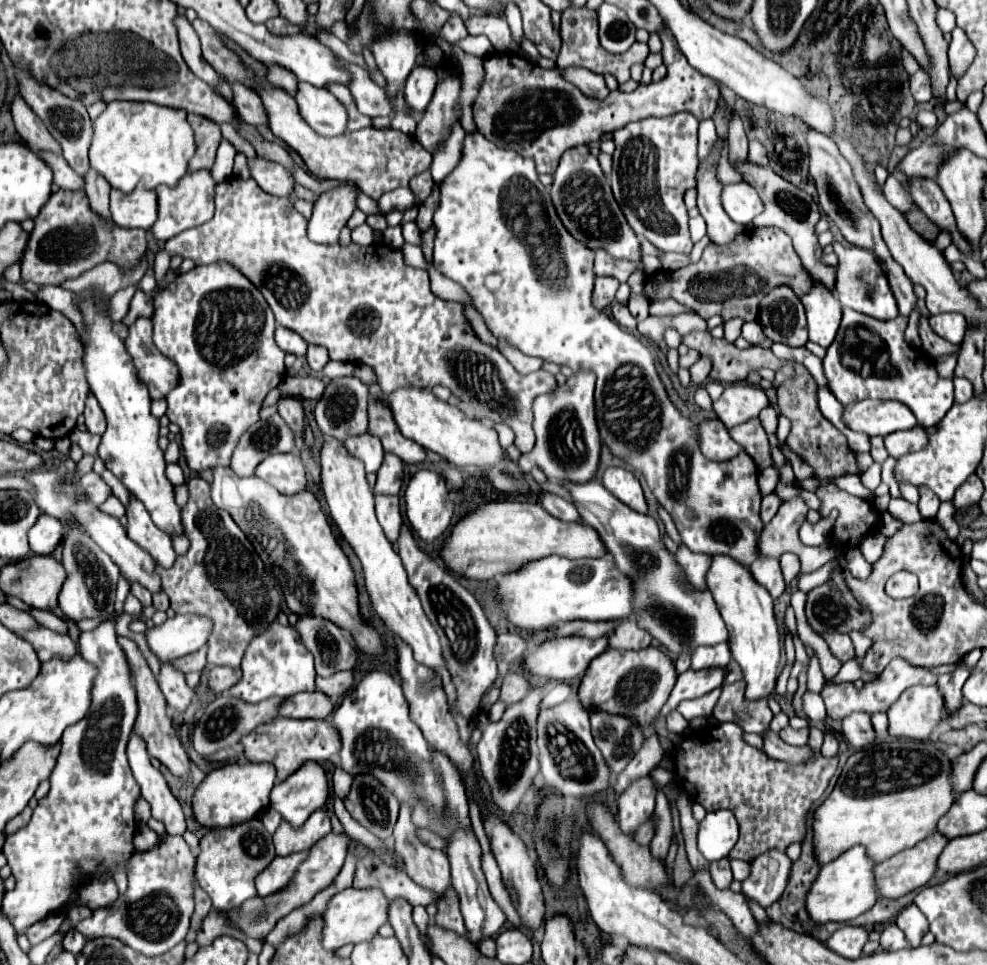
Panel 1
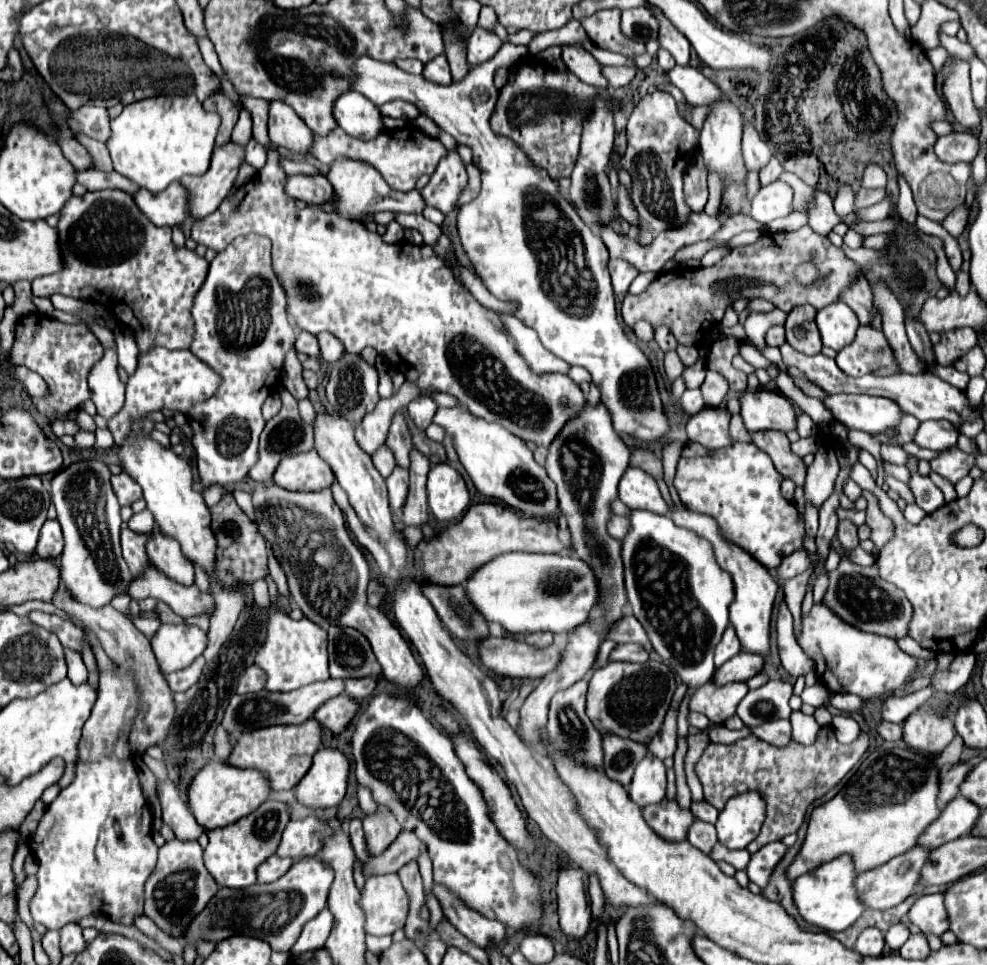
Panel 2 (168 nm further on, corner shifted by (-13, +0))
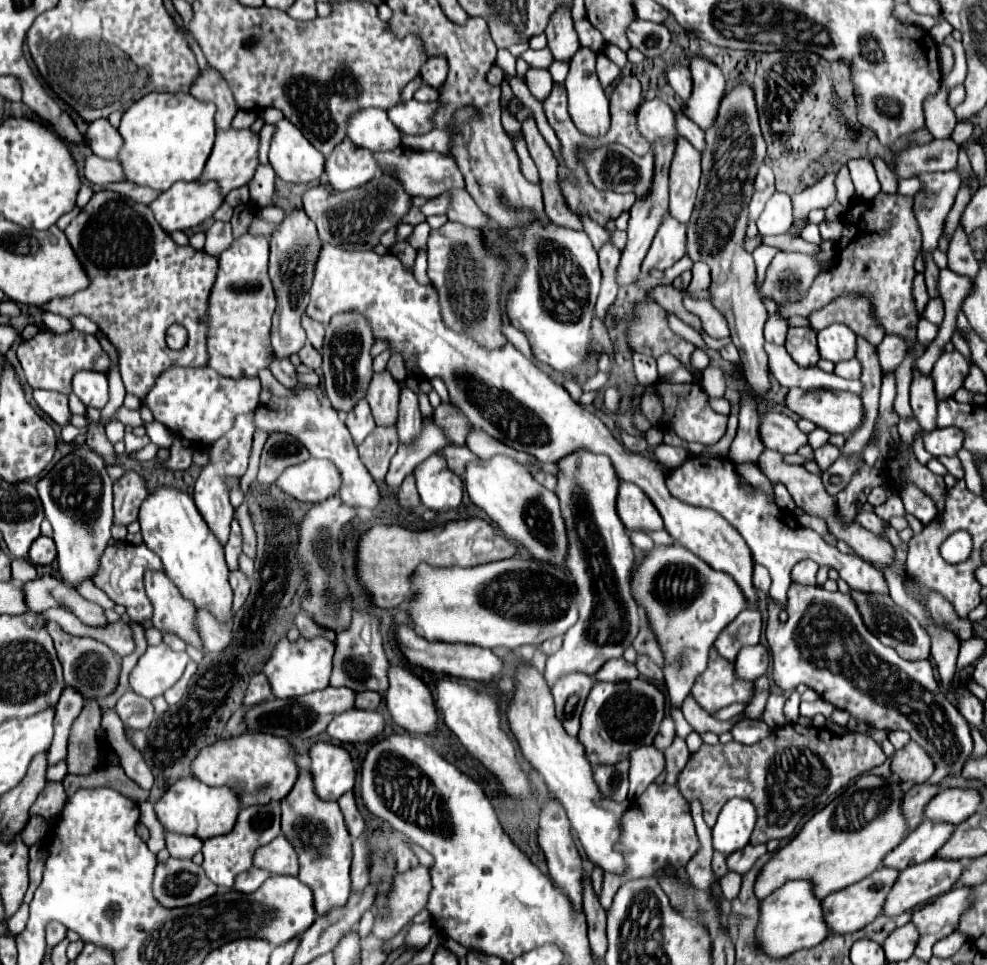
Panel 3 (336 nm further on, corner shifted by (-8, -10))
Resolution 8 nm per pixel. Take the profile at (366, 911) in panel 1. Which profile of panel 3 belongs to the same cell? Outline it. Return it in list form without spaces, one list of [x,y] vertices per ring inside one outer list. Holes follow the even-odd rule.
[[[418,864],[404,874],[398,874],[388,896],[390,916],[376,916],[374,934],[380,940],[394,938],[402,926],[406,926],[420,910],[424,910],[428,902],[428,894],[432,890],[430,872],[426,866]]]

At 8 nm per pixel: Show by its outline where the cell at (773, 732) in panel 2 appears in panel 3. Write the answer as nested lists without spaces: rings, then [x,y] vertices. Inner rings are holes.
[[[740,720],[738,724],[732,726],[730,734],[734,738],[734,742],[740,742],[740,744],[756,744],[760,740],[764,740],[772,730],[760,722],[760,720]]]

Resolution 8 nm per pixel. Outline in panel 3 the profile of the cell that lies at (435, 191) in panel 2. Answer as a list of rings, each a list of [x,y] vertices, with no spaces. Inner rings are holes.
[[[450,190],[448,194],[452,196],[452,206],[448,210],[448,218],[452,222],[460,222],[470,228],[484,228],[488,224],[488,216],[482,214],[466,190]]]

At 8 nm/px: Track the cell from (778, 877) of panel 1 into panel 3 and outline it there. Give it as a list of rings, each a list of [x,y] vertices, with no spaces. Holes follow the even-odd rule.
[[[746,844],[742,850],[736,850],[734,854],[726,856],[726,866],[738,874],[746,874],[752,864],[758,860],[758,856],[762,856],[766,852],[766,844]]]

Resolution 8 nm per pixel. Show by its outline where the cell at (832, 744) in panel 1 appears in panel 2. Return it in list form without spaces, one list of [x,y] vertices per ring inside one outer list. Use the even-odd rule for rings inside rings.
[[[835,716],[833,718],[833,722],[831,722],[831,726],[833,726],[833,732],[835,732],[835,736],[837,736],[837,740],[841,742],[841,744],[851,744],[851,742],[855,742],[857,740],[857,736],[859,736],[859,724],[853,720],[853,718],[849,718],[849,716]]]

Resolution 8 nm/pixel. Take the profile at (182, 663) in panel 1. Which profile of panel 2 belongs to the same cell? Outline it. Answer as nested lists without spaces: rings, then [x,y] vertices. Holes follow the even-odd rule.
[[[233,588],[231,592],[217,590],[213,598],[215,598],[215,612],[211,616],[209,644],[207,644],[207,650],[203,652],[205,660],[211,660],[213,656],[219,654],[219,648],[227,642],[237,622],[237,616],[243,610],[243,596],[239,596],[239,588]]]

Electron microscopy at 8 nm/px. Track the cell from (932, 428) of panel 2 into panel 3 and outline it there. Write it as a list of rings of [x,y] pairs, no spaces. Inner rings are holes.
[[[956,426],[936,428],[934,432],[924,434],[924,446],[932,456],[956,456],[964,438],[964,432]]]

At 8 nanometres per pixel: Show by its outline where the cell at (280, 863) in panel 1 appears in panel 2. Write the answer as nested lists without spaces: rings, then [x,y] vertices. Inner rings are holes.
[[[271,856],[267,858],[261,868],[259,868],[259,884],[269,884],[279,880],[291,866],[295,860],[291,858],[281,858],[281,856]]]

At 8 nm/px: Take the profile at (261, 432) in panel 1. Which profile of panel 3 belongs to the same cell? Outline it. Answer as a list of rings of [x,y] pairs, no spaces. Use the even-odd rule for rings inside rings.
[[[270,434],[262,450],[258,482],[272,484],[288,466],[300,464],[304,460],[308,460],[308,450],[302,444],[288,434]]]

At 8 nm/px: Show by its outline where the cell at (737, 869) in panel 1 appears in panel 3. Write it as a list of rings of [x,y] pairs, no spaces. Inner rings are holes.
[[[650,784],[636,800],[632,800],[630,808],[622,814],[618,826],[620,826],[620,840],[614,844],[614,850],[624,856],[626,870],[622,874],[604,872],[604,882],[600,892],[600,902],[604,910],[610,908],[616,890],[624,882],[632,878],[650,876],[658,870],[664,870],[666,866],[672,866],[676,870],[684,868],[700,846],[690,816],[688,800],[680,794],[676,786],[668,786],[668,784],[660,784],[660,786]]]

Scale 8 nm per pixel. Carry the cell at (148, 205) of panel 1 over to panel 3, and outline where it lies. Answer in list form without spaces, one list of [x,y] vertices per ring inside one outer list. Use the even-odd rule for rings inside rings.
[[[176,182],[170,190],[162,192],[152,204],[150,208],[154,210],[154,216],[158,218],[158,222],[162,224],[162,228],[170,234],[174,230],[188,230],[194,228],[198,224],[202,224],[204,220],[212,218],[212,214],[224,204],[224,196],[220,192],[218,182]]]

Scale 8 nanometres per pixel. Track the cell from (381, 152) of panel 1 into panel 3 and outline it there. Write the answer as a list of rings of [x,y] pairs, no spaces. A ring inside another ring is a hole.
[[[404,146],[390,150],[390,152],[376,152],[378,164],[382,170],[390,170],[398,180],[402,182],[404,190],[410,196],[424,196],[424,198],[436,198],[440,194],[446,194],[452,188],[464,188],[464,176],[450,156],[442,156],[438,152],[416,152],[416,150],[404,150]]]

